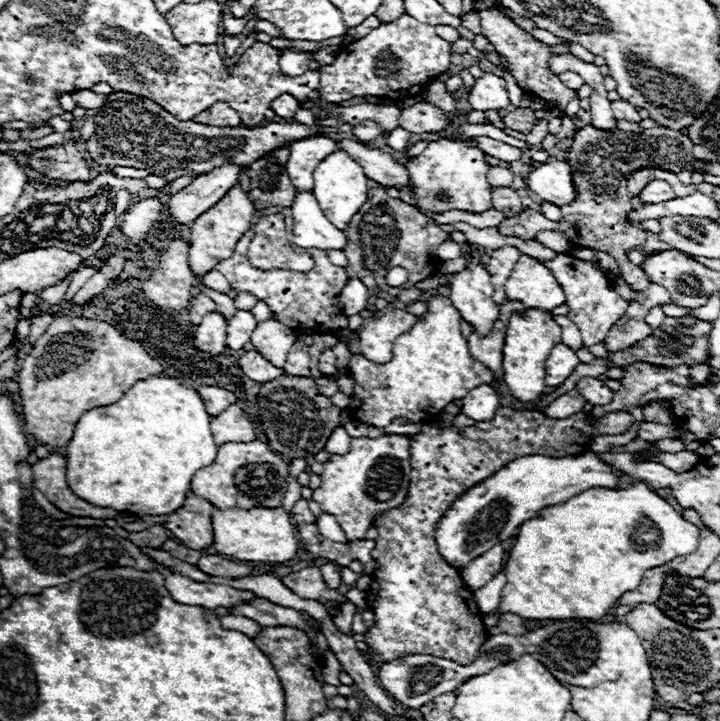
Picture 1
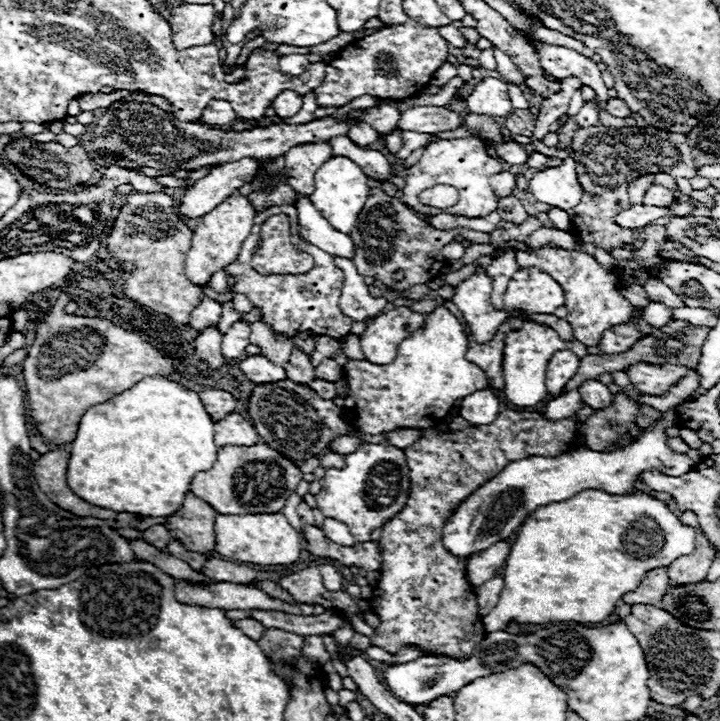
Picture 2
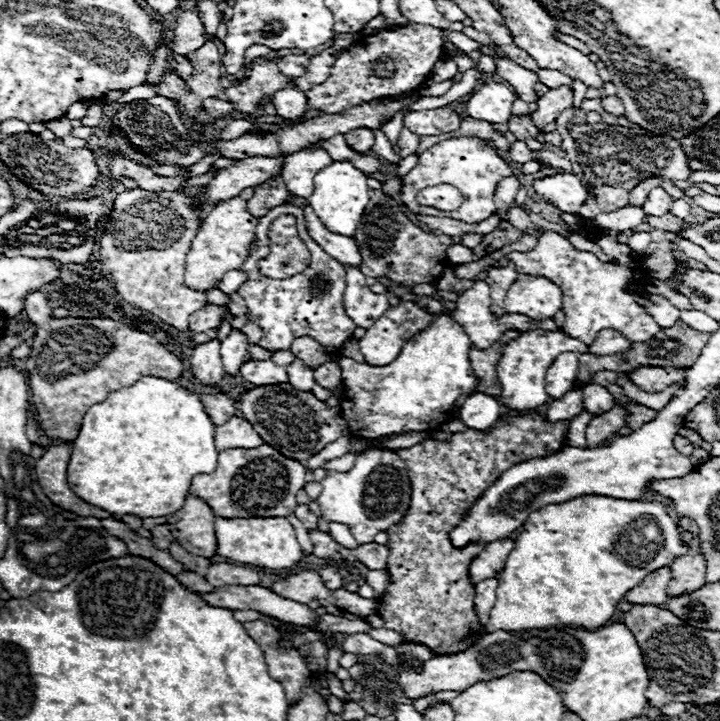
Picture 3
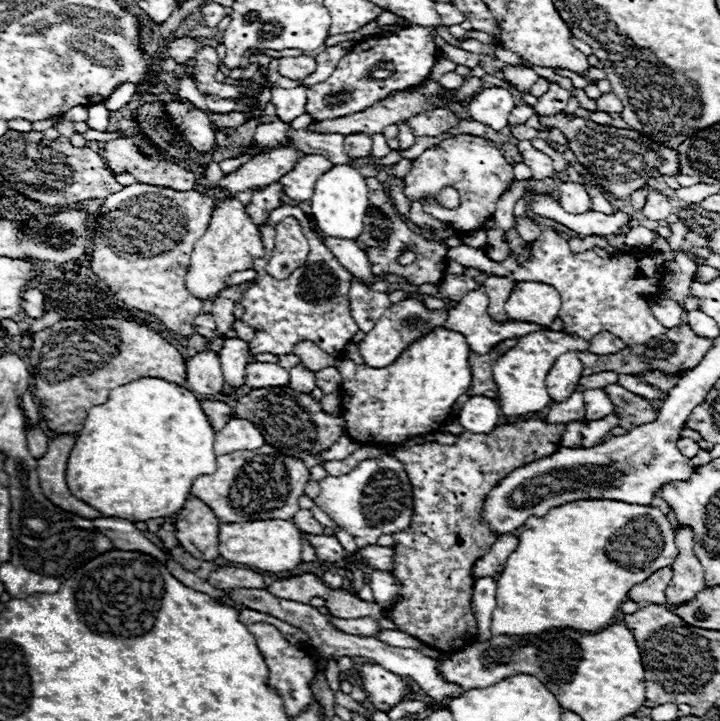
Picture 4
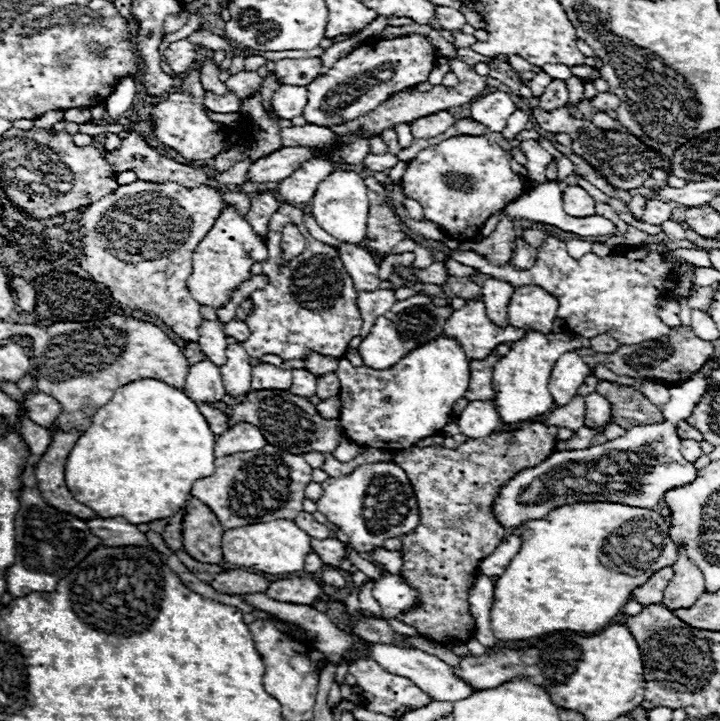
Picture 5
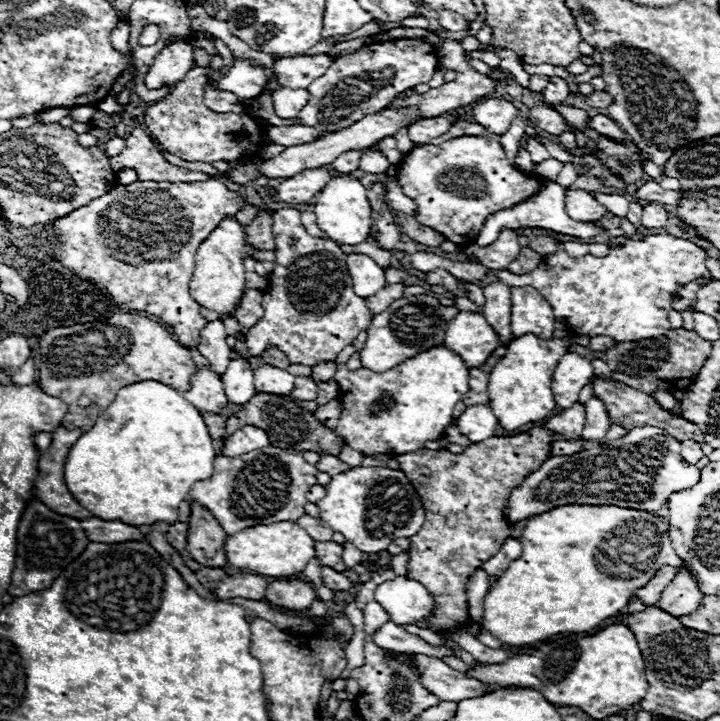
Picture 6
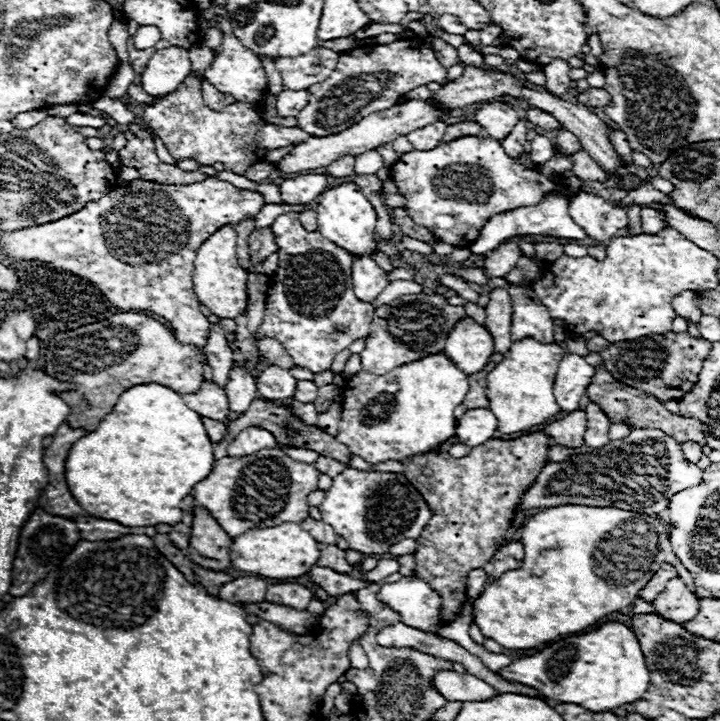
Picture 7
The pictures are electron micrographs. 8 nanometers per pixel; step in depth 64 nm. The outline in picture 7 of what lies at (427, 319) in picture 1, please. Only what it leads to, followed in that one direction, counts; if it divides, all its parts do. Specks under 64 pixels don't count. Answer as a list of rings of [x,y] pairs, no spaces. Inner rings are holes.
[[[444,352],[424,356],[410,364],[402,364],[384,376],[376,376],[360,370],[358,374],[344,378],[342,420],[336,438],[342,444],[346,444],[352,454],[362,456],[368,464],[376,464],[384,460],[402,462],[404,458],[410,458],[414,454],[434,450],[434,446],[454,436],[454,428],[456,428],[454,408],[462,404],[466,392],[468,392],[468,376]]]

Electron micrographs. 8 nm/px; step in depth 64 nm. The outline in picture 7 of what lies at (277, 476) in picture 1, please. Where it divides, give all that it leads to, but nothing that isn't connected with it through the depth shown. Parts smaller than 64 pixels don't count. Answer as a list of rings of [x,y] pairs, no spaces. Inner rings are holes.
[[[264,448],[250,456],[226,456],[216,460],[212,476],[196,484],[192,496],[196,504],[204,506],[232,538],[250,528],[304,520],[304,516],[308,516],[306,496],[318,488],[318,476],[320,472],[312,464],[292,460],[282,448]]]

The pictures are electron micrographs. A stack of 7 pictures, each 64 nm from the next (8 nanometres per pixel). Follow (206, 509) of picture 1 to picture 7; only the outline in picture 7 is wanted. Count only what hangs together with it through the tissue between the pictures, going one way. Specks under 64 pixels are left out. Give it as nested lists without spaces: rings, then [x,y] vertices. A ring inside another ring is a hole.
[[[194,506],[194,520],[190,532],[190,558],[202,568],[226,570],[230,568],[230,536],[220,528],[220,524],[210,516],[206,508]]]

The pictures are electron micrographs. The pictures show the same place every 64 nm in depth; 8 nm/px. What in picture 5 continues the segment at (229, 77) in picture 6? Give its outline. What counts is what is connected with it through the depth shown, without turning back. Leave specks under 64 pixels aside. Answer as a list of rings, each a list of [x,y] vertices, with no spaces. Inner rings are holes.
[[[242,72],[238,76],[230,76],[226,80],[226,86],[236,94],[240,96],[240,100],[244,98],[250,98],[262,84],[262,78],[256,74],[256,72]]]

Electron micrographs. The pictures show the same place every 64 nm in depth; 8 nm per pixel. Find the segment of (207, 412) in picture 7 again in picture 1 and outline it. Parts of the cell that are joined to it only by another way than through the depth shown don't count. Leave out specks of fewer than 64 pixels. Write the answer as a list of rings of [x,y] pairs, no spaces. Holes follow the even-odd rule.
[[[214,310],[202,318],[196,328],[196,348],[210,354],[222,354],[228,320],[220,310]]]

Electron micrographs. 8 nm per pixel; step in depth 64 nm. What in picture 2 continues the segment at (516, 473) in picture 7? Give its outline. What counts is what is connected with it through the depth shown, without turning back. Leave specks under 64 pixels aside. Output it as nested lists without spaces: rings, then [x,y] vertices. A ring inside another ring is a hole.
[[[502,410],[498,418],[488,426],[470,426],[466,430],[450,430],[450,432],[436,432],[434,428],[422,430],[422,436],[410,444],[404,452],[408,454],[410,466],[410,496],[408,504],[390,518],[380,530],[382,536],[378,540],[382,550],[382,566],[380,566],[380,580],[376,582],[370,600],[370,610],[378,616],[380,626],[370,636],[372,646],[386,650],[388,654],[396,654],[402,648],[414,646],[426,654],[448,656],[454,660],[468,660],[480,640],[484,640],[486,630],[482,624],[482,616],[478,614],[476,594],[474,588],[468,584],[464,576],[466,560],[448,554],[442,546],[442,528],[456,506],[468,498],[476,488],[484,482],[494,478],[506,464],[528,458],[528,456],[560,456],[570,450],[576,450],[578,442],[578,418],[568,420],[548,420],[538,412],[514,412]]]

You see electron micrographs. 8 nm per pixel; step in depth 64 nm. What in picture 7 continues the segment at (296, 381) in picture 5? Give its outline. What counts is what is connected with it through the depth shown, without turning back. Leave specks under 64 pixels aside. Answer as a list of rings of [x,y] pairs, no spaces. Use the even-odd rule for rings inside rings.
[[[298,380],[296,384],[296,392],[294,398],[300,402],[314,402],[318,394],[318,386],[312,380]]]

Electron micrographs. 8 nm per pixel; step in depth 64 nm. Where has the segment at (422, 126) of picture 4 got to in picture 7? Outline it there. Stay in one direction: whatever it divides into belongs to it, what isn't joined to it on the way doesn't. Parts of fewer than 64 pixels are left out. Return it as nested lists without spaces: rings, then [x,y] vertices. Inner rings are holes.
[[[438,120],[438,122],[434,122],[434,124],[426,126],[426,128],[418,128],[418,130],[410,132],[410,134],[408,134],[408,140],[410,140],[410,144],[412,144],[416,150],[434,148],[434,146],[438,146],[440,138],[444,136],[446,126],[448,126],[446,122]]]

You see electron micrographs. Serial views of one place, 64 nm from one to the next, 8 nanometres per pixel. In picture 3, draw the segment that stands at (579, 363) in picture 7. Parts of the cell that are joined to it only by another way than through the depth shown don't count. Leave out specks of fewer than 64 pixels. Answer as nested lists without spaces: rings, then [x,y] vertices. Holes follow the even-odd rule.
[[[562,352],[550,364],[546,372],[546,392],[552,400],[562,398],[566,392],[572,390],[572,384],[578,374],[578,354]]]

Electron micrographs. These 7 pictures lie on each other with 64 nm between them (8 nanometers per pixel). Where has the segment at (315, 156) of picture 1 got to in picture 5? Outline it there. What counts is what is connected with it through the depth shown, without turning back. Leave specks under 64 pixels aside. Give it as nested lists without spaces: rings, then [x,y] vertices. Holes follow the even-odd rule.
[[[322,158],[306,160],[294,174],[284,178],[278,186],[278,194],[292,204],[306,204],[312,200],[318,182],[334,170],[334,164]]]

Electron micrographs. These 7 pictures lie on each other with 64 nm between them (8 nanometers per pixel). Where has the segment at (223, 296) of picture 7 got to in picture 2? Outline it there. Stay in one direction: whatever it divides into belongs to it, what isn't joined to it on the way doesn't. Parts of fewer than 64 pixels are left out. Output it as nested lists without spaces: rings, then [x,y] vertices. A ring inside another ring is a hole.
[[[236,190],[232,196],[220,202],[212,212],[198,218],[198,222],[192,228],[194,230],[192,248],[188,250],[186,256],[186,276],[198,286],[206,286],[206,282],[214,272],[222,270],[224,264],[232,264],[232,260],[236,260],[240,252],[242,242],[246,240],[246,236],[250,236],[250,230],[254,226],[254,216],[256,212],[250,200]]]

